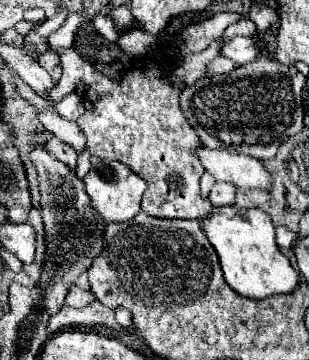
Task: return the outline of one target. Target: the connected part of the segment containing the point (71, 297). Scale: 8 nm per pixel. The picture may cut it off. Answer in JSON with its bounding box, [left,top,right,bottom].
[65,285,95,307]

